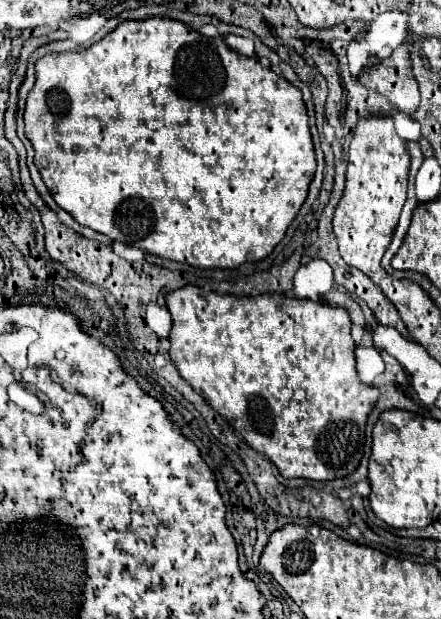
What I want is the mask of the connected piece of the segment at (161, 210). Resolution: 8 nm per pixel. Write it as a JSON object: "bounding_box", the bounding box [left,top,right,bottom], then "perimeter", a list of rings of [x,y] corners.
{"bounding_box":[24,16,316,270],"perimeter":[[[156,16],[148,20],[126,20],[100,42],[82,52],[42,56],[36,62],[36,84],[26,100],[24,122],[26,136],[36,152],[34,162],[42,174],[42,180],[46,182],[58,206],[70,212],[76,222],[102,232],[112,240],[120,240],[128,246],[132,244],[142,252],[190,264],[194,268],[228,270],[238,268],[246,260],[264,260],[284,238],[288,226],[302,208],[308,196],[308,186],[316,172],[316,152],[308,128],[302,92],[284,76],[278,76],[268,66],[262,66],[258,56],[242,56],[222,38],[206,38],[198,30],[172,18]]]}

